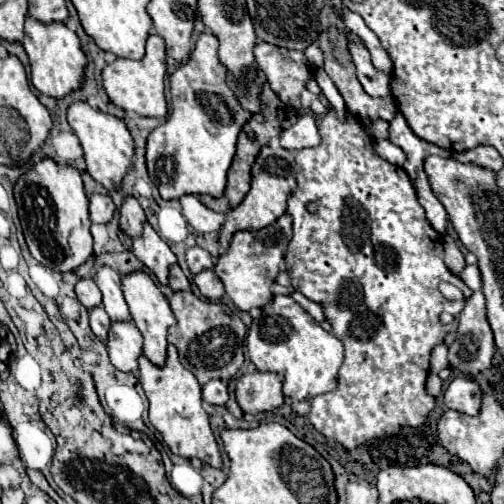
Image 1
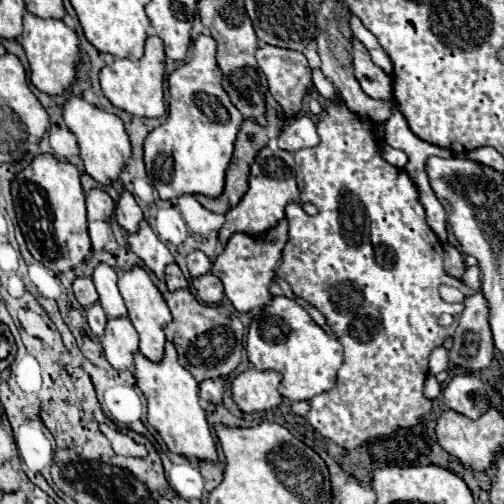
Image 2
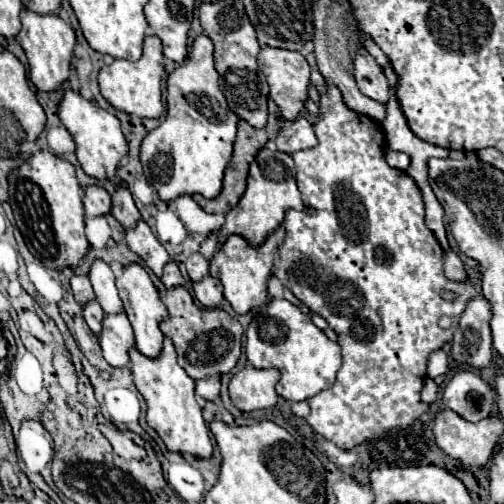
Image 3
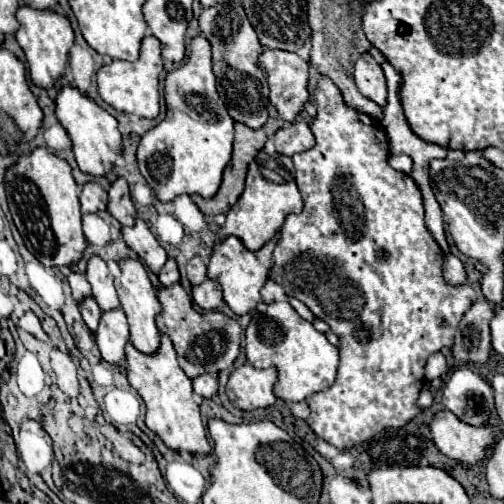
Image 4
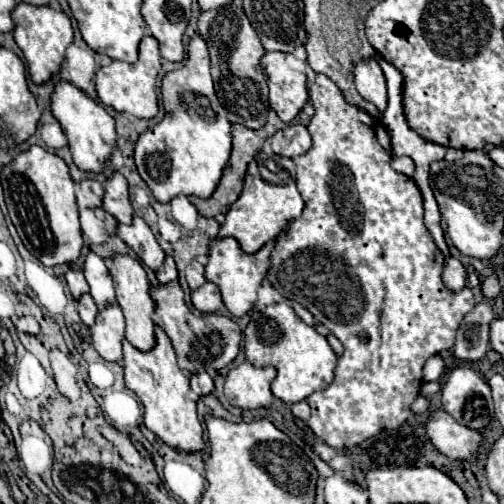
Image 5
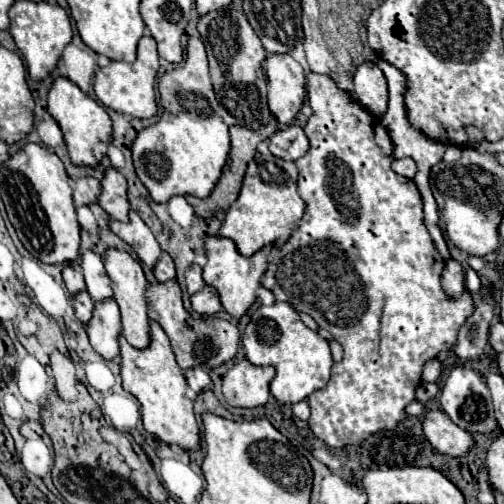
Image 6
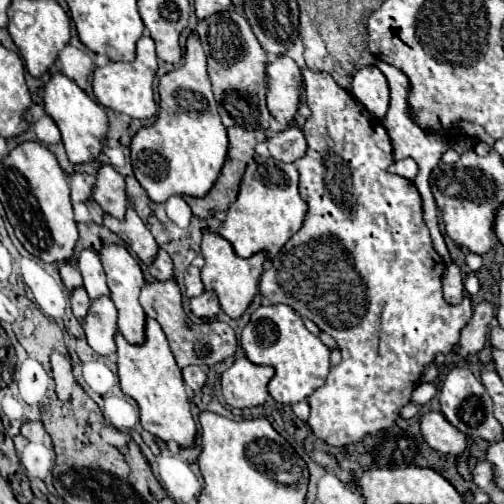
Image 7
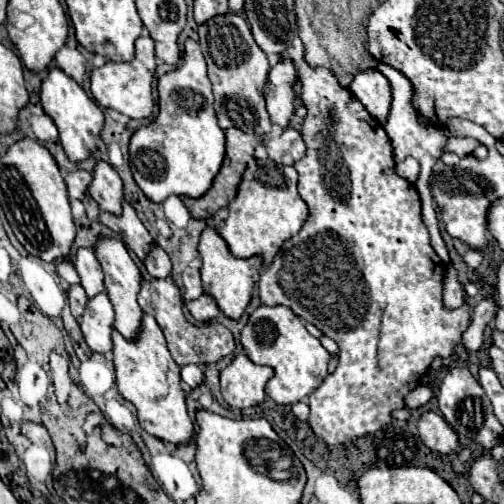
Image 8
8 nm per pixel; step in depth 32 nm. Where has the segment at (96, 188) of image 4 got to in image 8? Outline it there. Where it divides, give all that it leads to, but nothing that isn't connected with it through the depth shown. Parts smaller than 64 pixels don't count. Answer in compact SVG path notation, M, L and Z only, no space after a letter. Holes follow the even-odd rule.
M76 170L76 172L64 174L64 182L68 186L68 196L80 200L88 192L90 180L92 180L92 174L86 170Z

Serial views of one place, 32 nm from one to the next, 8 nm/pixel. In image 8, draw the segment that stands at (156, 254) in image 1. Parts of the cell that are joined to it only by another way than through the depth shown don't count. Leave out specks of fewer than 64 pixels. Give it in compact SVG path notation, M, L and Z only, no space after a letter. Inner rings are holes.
M122 200L122 214L110 214L110 212L100 212L100 222L108 226L112 232L116 232L122 242L126 244L128 250L132 250L140 260L148 254L148 248L154 246L154 238L148 234L140 218L136 216L134 208Z

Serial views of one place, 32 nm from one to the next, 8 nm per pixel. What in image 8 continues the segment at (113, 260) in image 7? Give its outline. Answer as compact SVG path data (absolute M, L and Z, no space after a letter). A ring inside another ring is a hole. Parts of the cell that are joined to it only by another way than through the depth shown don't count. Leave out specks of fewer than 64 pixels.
M98 238L94 252L96 252L96 258L104 272L106 294L114 306L114 328L122 336L132 336L132 332L136 332L136 324L140 324L140 312L142 312L142 308L136 302L136 296L140 292L140 280L142 280L140 270L134 264L134 260L130 258L124 242L118 238Z

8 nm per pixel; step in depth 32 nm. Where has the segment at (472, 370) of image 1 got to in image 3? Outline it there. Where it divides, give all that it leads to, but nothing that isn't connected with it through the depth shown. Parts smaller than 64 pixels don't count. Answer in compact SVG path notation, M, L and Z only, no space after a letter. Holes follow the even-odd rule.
M474 298L468 302L460 324L454 332L452 358L458 364L470 364L474 368L486 368L492 358L492 334L490 329L492 308L488 300Z

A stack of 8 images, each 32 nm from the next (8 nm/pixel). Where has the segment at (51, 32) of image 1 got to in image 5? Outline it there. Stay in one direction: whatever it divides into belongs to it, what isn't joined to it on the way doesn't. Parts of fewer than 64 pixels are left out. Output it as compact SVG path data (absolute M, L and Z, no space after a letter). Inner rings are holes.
M18 2L12 10L12 20L14 20L12 34L14 34L18 48L22 50L24 58L26 58L26 62L28 62L28 72L30 72L32 82L42 84L42 82L50 80L50 76L60 70L64 52L72 44L74 32L72 32L70 18L60 8L54 8L50 4L34 6L28 2Z

